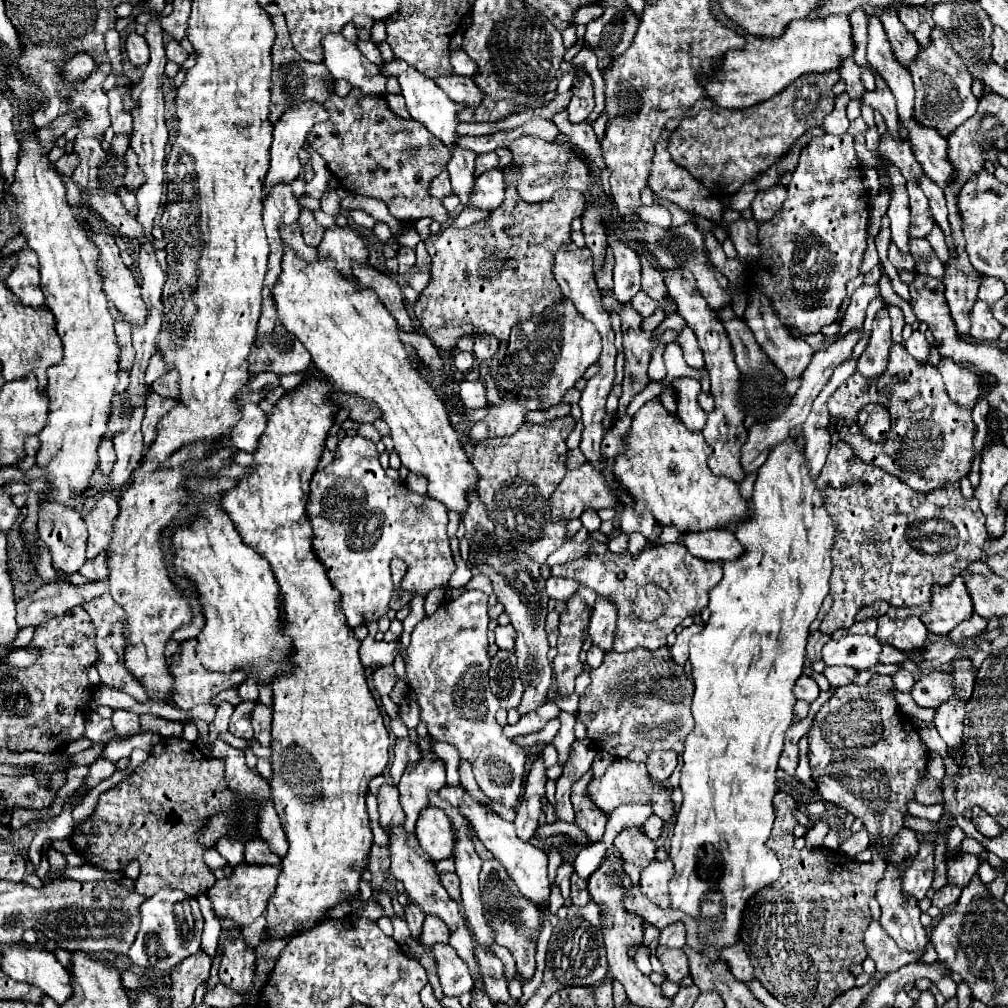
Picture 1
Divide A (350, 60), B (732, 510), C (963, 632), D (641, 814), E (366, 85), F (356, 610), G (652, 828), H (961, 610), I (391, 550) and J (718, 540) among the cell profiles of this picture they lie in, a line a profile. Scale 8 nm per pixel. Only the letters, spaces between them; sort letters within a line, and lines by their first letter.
A E
B
C
D
F I
G
H
J

